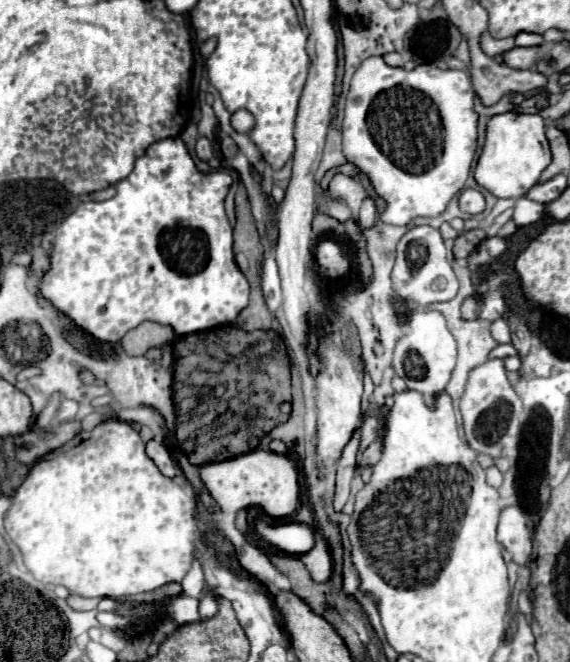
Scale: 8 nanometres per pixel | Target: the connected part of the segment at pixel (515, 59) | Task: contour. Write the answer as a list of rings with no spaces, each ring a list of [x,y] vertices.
[[[513,47],[503,55],[505,63],[513,69],[533,69],[541,57],[541,47]]]

